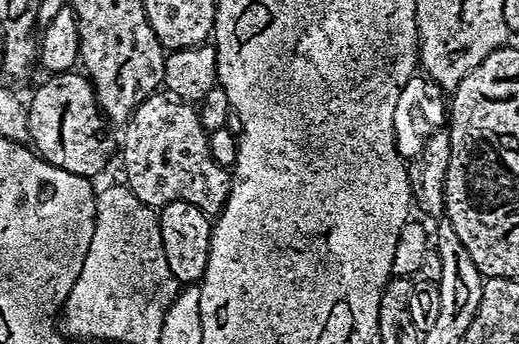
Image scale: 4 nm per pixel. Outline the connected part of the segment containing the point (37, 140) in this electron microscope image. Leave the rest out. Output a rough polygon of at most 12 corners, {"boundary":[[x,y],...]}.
{"boundary":[[86,74],[51,75],[26,104],[30,146],[74,175],[111,159]]}

